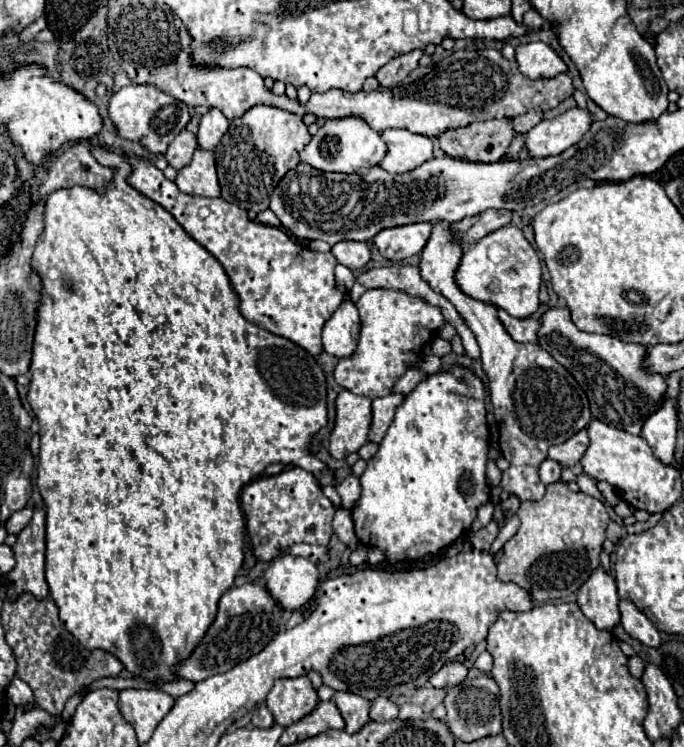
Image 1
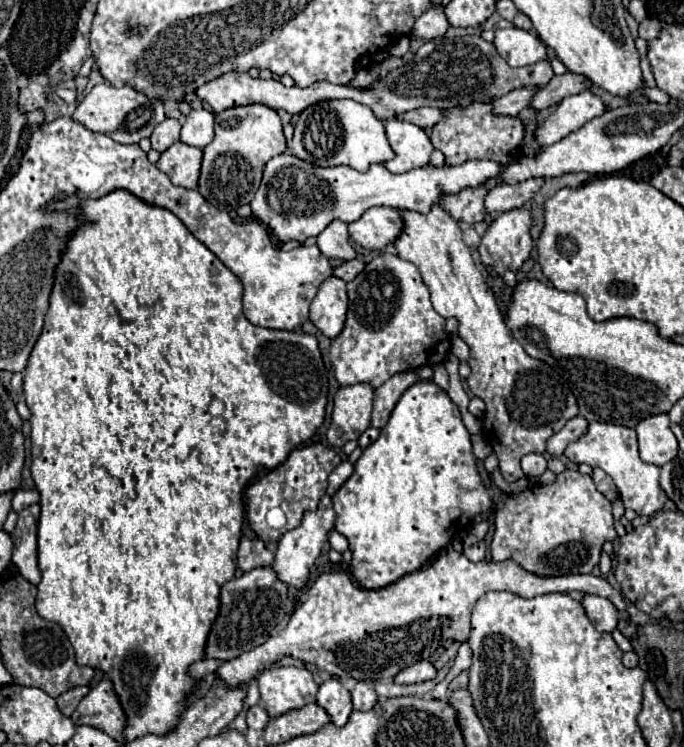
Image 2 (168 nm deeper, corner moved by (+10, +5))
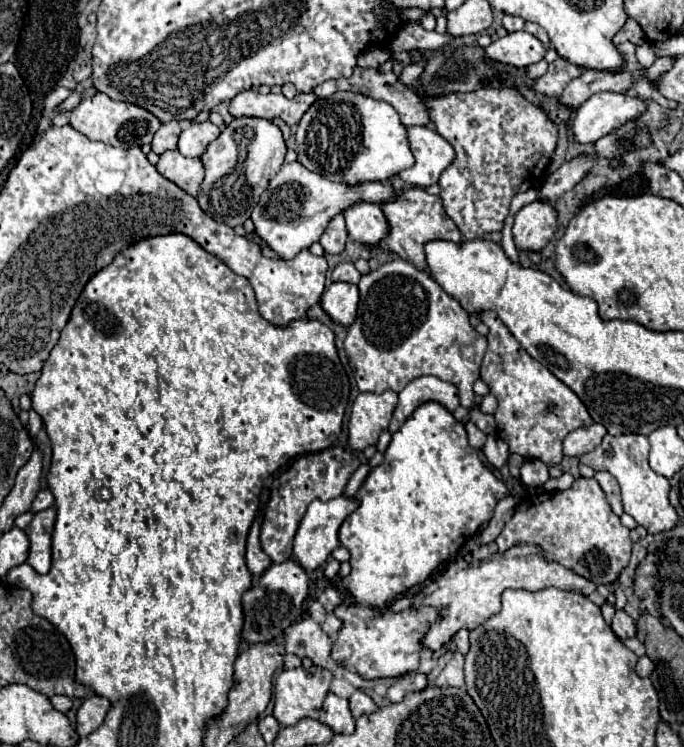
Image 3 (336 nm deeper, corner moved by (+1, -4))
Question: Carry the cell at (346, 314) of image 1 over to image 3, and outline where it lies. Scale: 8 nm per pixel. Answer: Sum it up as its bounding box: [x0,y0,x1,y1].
[321,283,359,325]

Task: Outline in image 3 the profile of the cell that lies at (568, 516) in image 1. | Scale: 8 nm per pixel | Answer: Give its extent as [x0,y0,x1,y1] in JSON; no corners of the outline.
[495,479,631,585]

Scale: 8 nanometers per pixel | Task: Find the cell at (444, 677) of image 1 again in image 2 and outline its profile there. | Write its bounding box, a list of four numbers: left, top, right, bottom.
[394,662,436,684]

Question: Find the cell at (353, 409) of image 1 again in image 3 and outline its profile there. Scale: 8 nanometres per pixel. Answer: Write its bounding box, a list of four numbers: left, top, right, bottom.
[349,391,397,451]

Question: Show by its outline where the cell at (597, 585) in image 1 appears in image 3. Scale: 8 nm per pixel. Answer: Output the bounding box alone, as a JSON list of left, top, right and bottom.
[613,611,635,641]

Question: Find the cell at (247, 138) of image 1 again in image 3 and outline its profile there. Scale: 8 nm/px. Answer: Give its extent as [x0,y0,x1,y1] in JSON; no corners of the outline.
[197,117,287,227]

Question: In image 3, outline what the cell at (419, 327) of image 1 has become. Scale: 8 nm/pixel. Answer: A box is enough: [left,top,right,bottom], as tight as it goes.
[345,259,487,409]

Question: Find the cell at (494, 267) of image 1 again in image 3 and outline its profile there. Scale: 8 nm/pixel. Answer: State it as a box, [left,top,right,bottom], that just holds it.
[513,201,557,251]

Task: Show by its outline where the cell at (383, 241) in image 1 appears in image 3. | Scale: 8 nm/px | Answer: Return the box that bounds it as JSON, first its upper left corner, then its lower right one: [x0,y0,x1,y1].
[343,201,387,245]

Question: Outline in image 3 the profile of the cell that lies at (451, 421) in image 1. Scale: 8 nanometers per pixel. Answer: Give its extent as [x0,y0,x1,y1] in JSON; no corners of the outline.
[331,403,507,679]

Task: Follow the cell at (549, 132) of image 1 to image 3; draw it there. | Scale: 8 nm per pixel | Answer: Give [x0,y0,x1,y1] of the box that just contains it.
[573,93,647,143]

